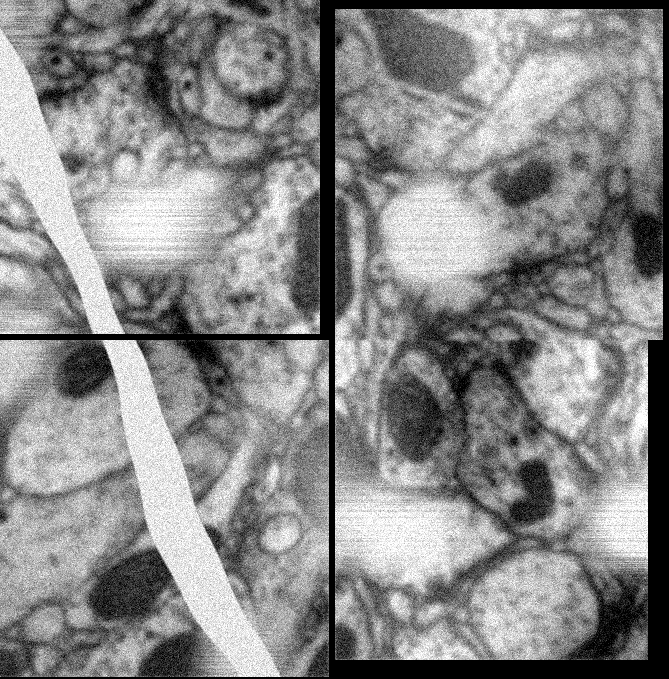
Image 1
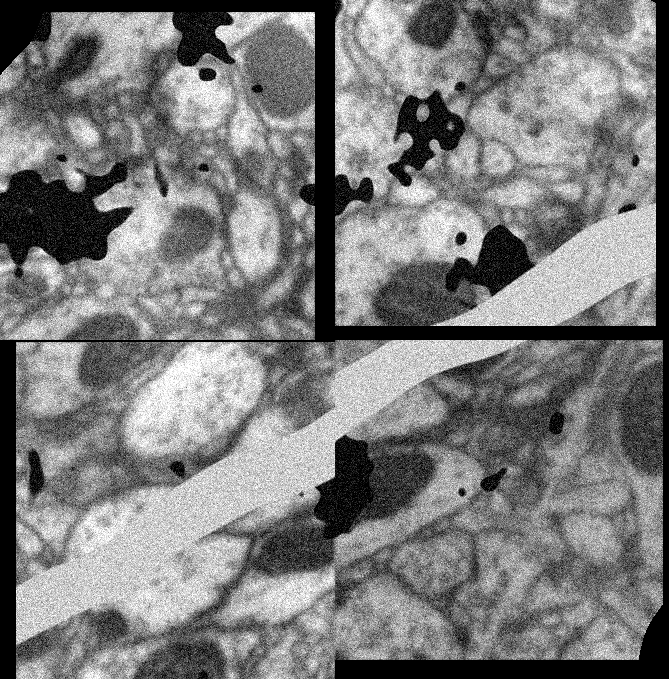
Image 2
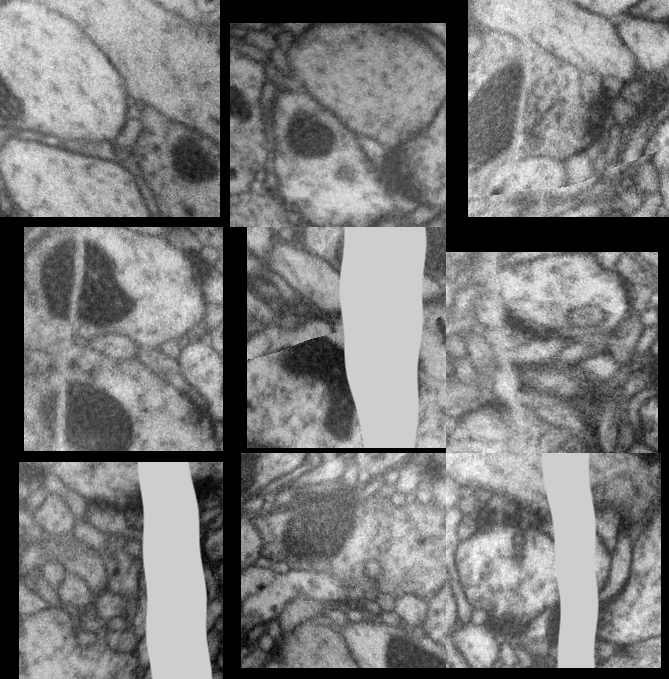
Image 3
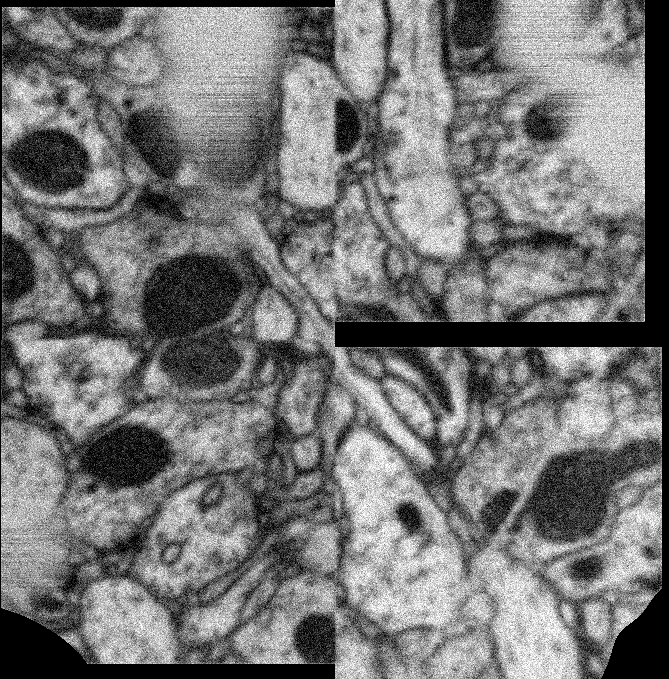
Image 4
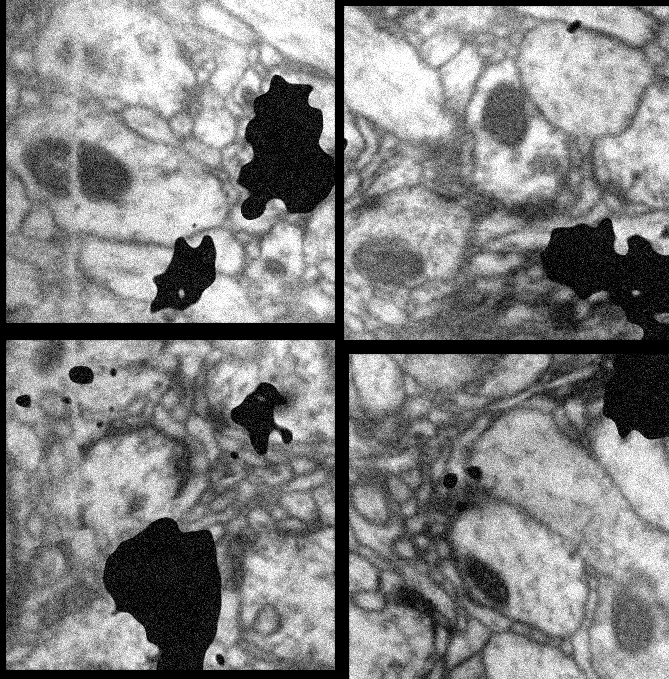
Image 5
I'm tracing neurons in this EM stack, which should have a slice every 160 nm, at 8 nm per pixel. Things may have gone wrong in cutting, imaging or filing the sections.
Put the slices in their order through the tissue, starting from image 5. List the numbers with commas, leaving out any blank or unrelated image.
5, 3, 1, 4, 2

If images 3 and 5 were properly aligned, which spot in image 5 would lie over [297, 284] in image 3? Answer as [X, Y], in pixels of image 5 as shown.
[309, 258]

